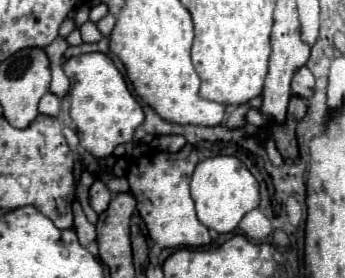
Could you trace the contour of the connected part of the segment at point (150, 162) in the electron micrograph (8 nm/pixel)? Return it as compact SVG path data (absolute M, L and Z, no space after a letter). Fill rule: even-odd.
M186 144L176 154L158 152L141 157L140 162L129 166L127 180L152 242L160 248L200 248L210 244L210 232L196 218L194 202L190 198L190 178L198 164L198 150Z

